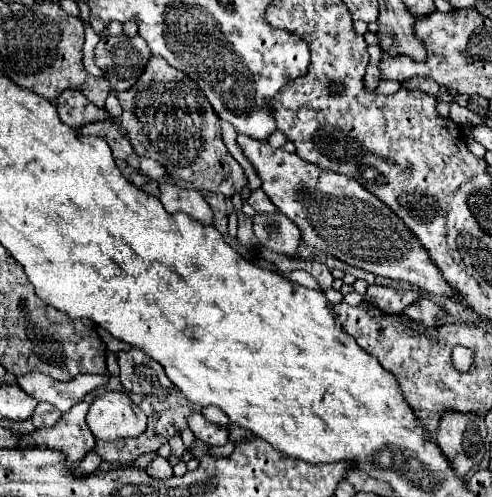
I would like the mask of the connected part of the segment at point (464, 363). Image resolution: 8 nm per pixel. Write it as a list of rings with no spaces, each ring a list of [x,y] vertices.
[[[454,348],[452,350],[452,362],[454,362],[456,370],[468,372],[472,368],[472,360],[474,360],[474,354],[470,348]]]

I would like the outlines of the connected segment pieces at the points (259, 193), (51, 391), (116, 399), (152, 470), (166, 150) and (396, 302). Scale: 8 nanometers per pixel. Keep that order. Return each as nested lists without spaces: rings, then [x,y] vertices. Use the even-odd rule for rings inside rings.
[[[262,188],[250,192],[250,196],[248,196],[248,204],[250,204],[256,212],[276,212],[276,206],[270,202],[270,198],[264,194]]]
[[[26,374],[18,376],[18,386],[36,400],[44,400],[54,404],[60,412],[68,412],[76,402],[80,402],[88,392],[98,386],[104,386],[108,376],[94,376],[94,374],[78,374],[70,382],[58,382],[46,374]]]
[[[102,392],[90,404],[86,422],[98,440],[136,438],[146,430],[146,414],[126,392]]]
[[[156,456],[156,458],[150,462],[150,466],[146,468],[146,472],[148,472],[152,478],[156,478],[156,480],[166,480],[166,478],[172,476],[172,466],[170,466],[170,462],[168,462],[166,458]]]
[[[152,56],[138,82],[118,94],[118,100],[124,110],[120,122],[128,132],[134,152],[162,162],[172,178],[192,182],[198,190],[220,192],[226,198],[248,184],[242,166],[224,146],[220,118],[206,100],[206,94],[202,94],[202,88],[162,58]]]
[[[368,286],[364,300],[372,302],[374,306],[382,308],[384,312],[400,314],[406,306],[418,300],[420,294],[412,290],[398,290],[398,288],[384,288],[384,286]]]

